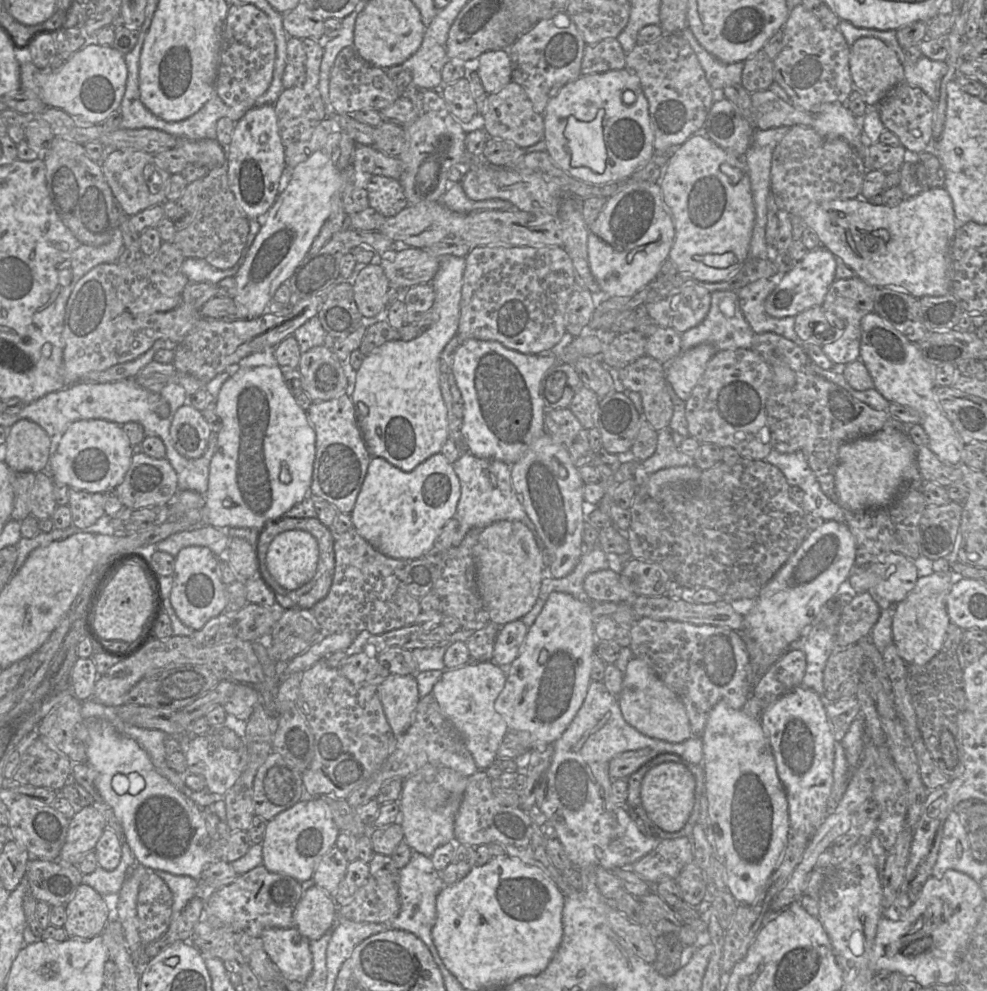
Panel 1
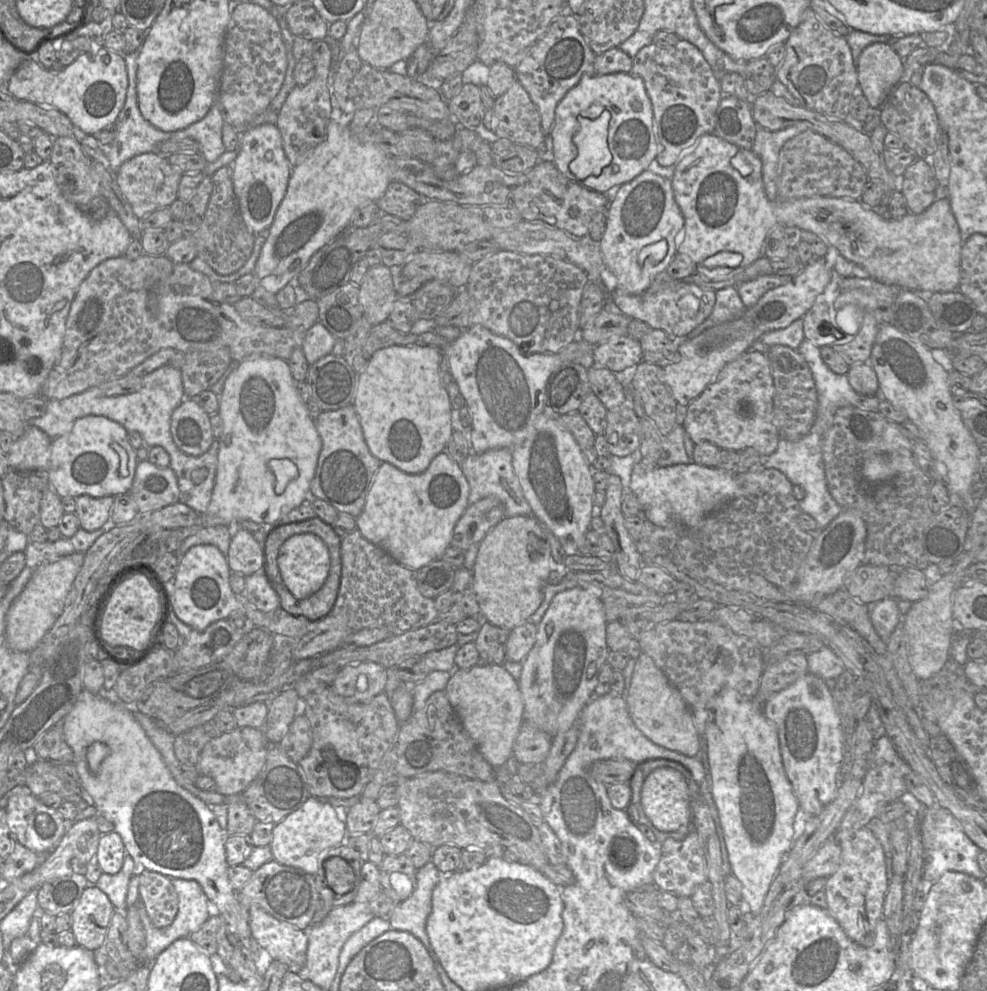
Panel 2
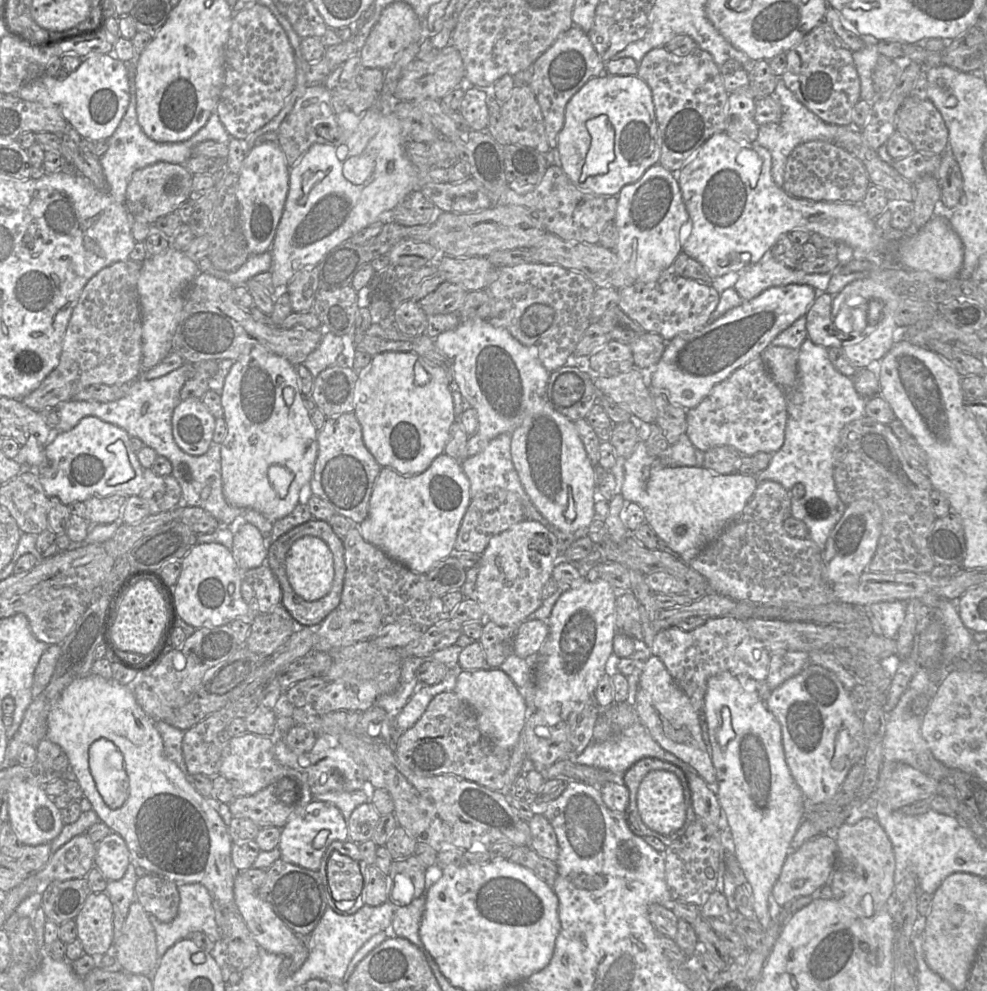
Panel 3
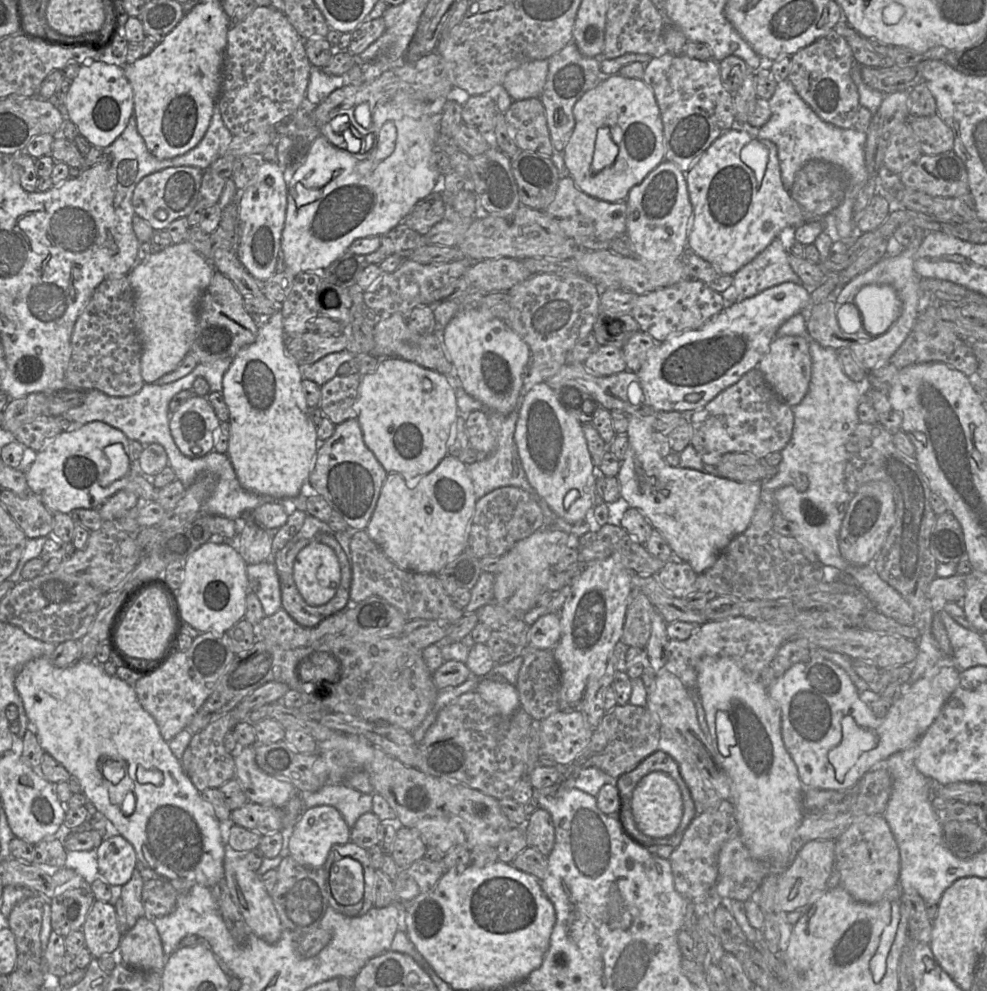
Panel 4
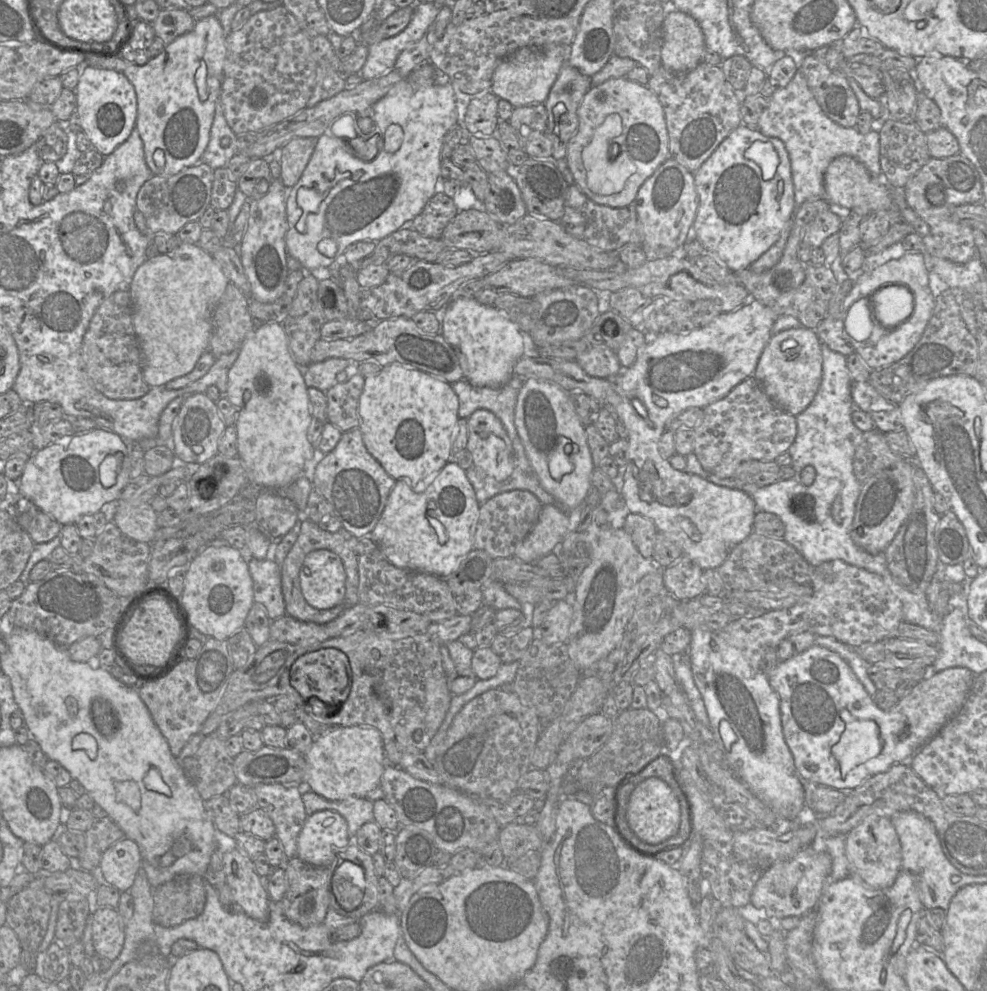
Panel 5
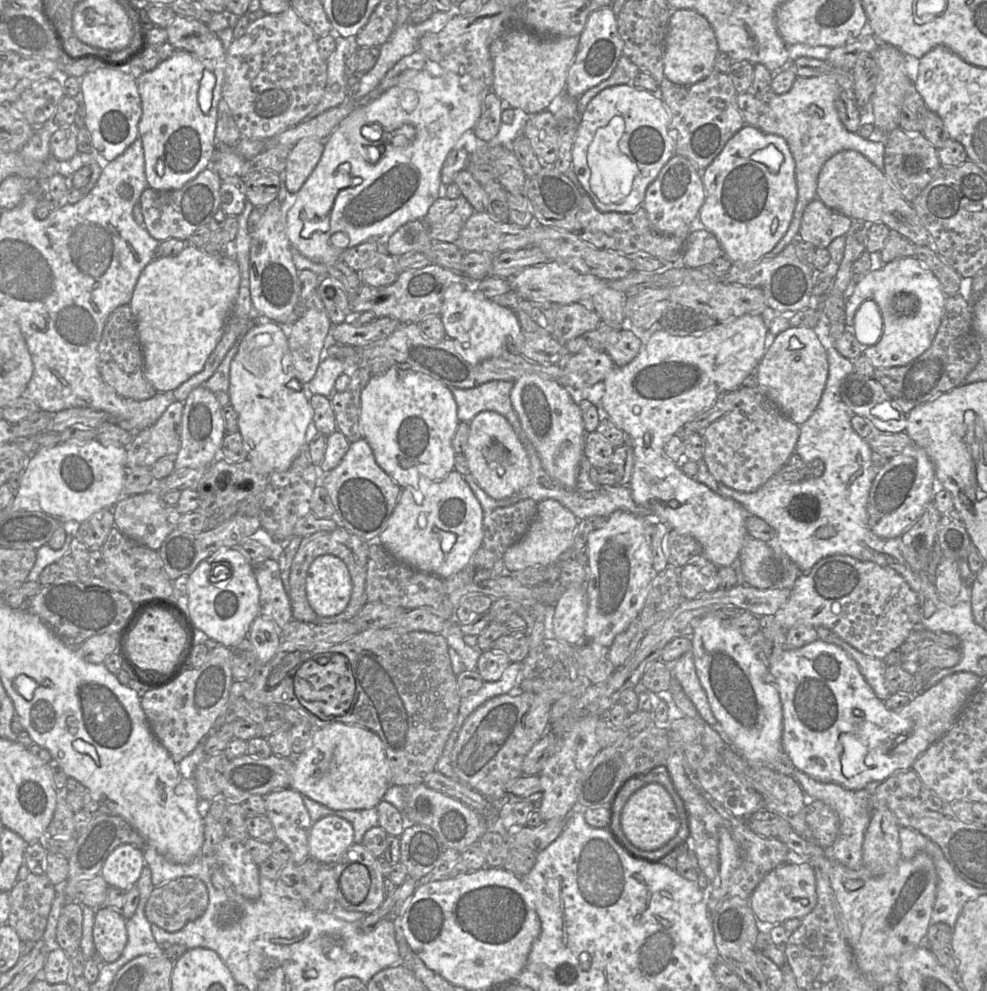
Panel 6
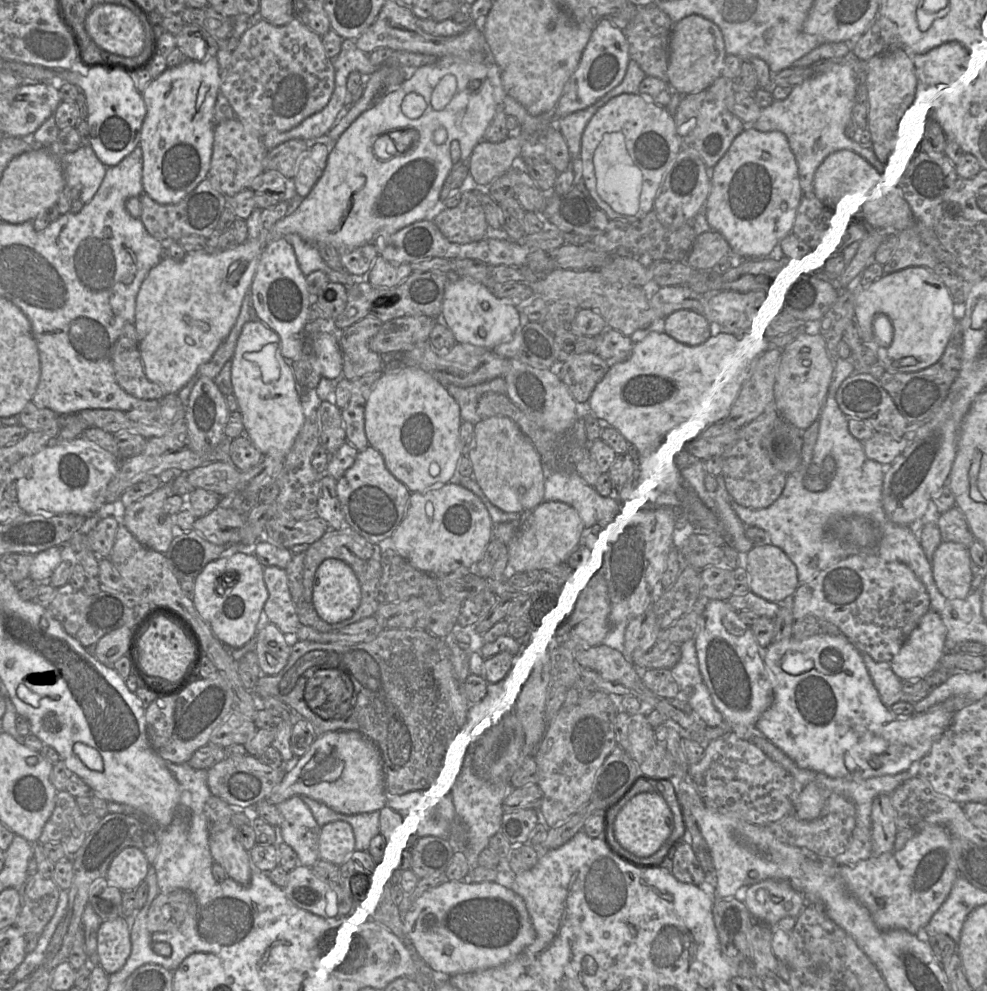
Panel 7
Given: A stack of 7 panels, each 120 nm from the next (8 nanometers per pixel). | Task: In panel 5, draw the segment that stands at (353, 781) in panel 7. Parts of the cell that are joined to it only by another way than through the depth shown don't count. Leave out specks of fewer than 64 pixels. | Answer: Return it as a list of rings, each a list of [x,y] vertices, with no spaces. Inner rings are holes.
[[[366,725],[330,727],[314,738],[304,758],[304,784],[310,791],[329,801],[341,801],[350,797],[367,798],[370,791],[380,786],[386,766],[382,737],[377,729]]]

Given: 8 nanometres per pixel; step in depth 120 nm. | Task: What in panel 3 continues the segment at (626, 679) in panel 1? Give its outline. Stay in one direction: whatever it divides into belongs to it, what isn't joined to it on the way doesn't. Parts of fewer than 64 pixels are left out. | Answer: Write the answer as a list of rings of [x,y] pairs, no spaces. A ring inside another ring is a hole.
[[[651,654],[642,670],[634,708],[640,723],[663,749],[691,765],[707,784],[716,784],[716,771],[702,737],[699,715],[658,656]]]

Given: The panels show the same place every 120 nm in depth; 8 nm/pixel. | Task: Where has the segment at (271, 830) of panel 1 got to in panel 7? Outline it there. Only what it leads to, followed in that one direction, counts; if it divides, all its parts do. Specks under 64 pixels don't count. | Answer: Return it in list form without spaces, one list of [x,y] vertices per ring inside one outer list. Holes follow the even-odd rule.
[[[335,821],[322,827],[319,838],[320,860],[341,866],[355,850],[355,834],[350,824]]]

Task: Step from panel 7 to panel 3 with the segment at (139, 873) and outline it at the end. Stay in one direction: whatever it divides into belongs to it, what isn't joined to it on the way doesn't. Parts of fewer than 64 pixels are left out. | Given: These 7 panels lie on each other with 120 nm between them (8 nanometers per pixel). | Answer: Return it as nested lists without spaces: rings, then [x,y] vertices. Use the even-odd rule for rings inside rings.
[[[111,832],[97,844],[95,866],[108,881],[120,880],[130,862],[128,846],[118,833]]]

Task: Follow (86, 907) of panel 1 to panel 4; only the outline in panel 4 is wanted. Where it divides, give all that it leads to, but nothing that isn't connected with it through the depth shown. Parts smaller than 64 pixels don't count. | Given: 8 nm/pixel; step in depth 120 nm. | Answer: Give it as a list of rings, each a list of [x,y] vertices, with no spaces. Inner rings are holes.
[[[95,900],[82,926],[85,945],[93,958],[118,954],[123,934],[118,927],[114,905]]]

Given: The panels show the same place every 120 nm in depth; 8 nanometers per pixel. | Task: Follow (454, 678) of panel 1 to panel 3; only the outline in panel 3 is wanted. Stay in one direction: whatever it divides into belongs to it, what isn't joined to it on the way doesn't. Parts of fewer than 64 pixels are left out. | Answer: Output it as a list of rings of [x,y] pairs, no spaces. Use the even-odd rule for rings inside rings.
[[[500,668],[489,670],[458,670],[454,693],[475,712],[481,734],[497,749],[511,751],[519,741],[524,729],[528,709],[523,692]]]

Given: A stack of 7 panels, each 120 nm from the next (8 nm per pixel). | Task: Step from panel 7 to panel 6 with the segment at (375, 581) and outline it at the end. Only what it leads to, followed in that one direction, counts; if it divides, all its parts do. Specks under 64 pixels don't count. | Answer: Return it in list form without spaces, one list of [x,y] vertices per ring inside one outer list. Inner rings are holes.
[[[338,526],[332,532],[319,532],[302,538],[298,551],[292,561],[289,576],[289,598],[291,602],[293,619],[302,621],[304,623],[313,624],[332,624],[352,620],[362,609],[362,607],[368,603],[365,591],[368,553],[369,543],[351,533],[343,526]],[[326,554],[334,555],[345,563],[351,577],[352,593],[350,601],[343,612],[335,616],[319,617],[311,608],[306,596],[306,576],[311,563],[318,556]]]

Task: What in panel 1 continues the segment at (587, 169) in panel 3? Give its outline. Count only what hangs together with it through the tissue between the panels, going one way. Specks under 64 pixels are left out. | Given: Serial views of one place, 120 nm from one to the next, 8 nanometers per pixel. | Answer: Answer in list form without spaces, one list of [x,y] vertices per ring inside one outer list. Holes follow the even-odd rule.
[[[600,108],[596,117],[589,122],[580,121],[574,116],[567,118],[564,136],[573,166],[587,167],[599,174],[605,170],[607,151],[603,139],[604,115],[604,109]]]

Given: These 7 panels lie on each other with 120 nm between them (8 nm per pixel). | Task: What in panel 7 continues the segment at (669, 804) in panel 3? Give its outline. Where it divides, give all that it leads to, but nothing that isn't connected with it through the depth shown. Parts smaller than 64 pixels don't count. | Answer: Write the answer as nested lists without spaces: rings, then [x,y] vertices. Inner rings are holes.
[[[656,790],[634,796],[621,809],[613,825],[614,837],[619,845],[639,858],[647,858],[656,853],[668,840],[673,828],[673,813],[664,797]]]

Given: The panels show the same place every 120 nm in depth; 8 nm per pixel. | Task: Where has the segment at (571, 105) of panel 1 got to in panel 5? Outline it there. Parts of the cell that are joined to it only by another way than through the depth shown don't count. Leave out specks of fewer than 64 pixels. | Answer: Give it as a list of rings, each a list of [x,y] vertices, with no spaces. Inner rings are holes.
[[[626,77],[611,78],[598,86],[592,86],[583,97],[578,111],[579,125],[576,133],[571,138],[567,147],[566,161],[568,167],[573,175],[574,184],[594,203],[608,206],[611,208],[623,208],[634,204],[637,193],[641,185],[656,171],[656,169],[667,160],[670,156],[669,151],[669,137],[666,128],[666,120],[664,116],[663,107],[655,95],[655,93],[647,86],[635,81],[631,81]],[[612,143],[617,143],[620,147],[620,153],[615,158],[609,155],[609,147]]]

